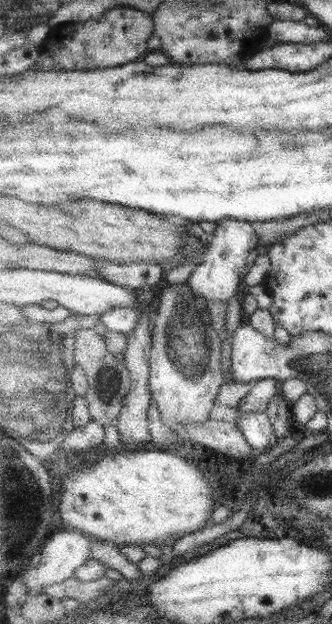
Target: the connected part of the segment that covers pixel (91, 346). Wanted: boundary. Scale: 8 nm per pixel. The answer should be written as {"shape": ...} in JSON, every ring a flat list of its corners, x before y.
{"shape":[[81,328,77,331,75,356,78,365,82,366,89,375,91,388,86,394,91,405,93,419,108,427,118,420,122,413,125,399,133,388,133,377,126,362,119,362,115,353,110,351,107,338,95,331,94,328]]}

